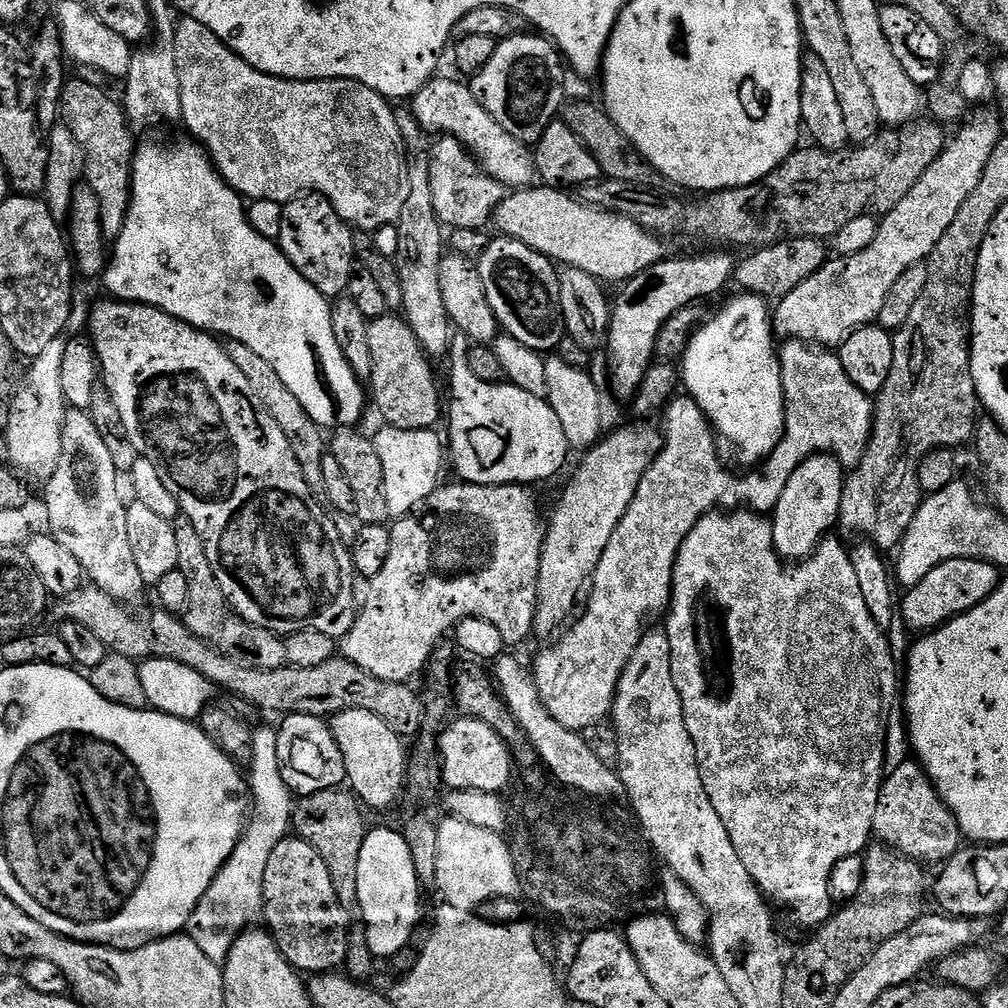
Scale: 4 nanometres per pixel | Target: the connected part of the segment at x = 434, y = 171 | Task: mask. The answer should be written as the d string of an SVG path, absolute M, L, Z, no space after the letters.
M441 136L431 145L430 155L430 194L434 197L434 214L438 214L441 225L451 230L483 229L484 223L496 215L496 208L506 195L503 184L499 184L479 160L463 148L452 136Z

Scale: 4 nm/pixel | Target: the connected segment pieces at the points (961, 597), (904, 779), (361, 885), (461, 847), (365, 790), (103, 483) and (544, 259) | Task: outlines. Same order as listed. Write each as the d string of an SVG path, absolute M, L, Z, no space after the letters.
M958 558L942 562L942 566L934 566L918 586L907 589L903 593L904 601L899 601L898 609L905 619L905 626L909 633L927 634L935 632L937 628L948 623L956 616L969 612L978 606L1000 585L1002 579L1001 569L990 562Z
M909 758L892 774L885 775L878 794L878 810L874 810L872 831L879 843L916 861L921 866L943 865L962 847L960 827L952 811L944 805L924 769Z
M376 828L372 832L371 829L364 838L364 855L358 858L358 911L364 915L363 923L373 957L396 956L411 942L416 923L420 920L420 888L422 882L414 870L414 858L410 854L410 846L406 846L403 831Z
M455 818L441 819L438 824L438 874L434 884L435 887L440 887L440 892L444 895L443 903L458 906L467 912L479 909L480 904L490 898L516 896L522 888L509 841L501 833L482 830L482 826L474 826Z
M342 710L338 715L331 717L330 727L334 738L338 742L338 750L342 750L342 762L346 762L346 780L350 785L351 791L365 809L388 808L404 792L404 780L410 776L410 760L404 757L405 741L378 714L370 714L370 710Z
M72 410L65 415L64 429L62 430L62 455L60 464L54 470L54 474L47 477L44 488L44 504L48 507L48 524L50 535L78 562L82 562L82 570L85 577L95 587L100 588L106 594L110 594L121 604L136 606L136 603L144 596L146 585L138 565L134 562L134 554L130 550L130 534L126 530L126 510L128 504L120 497L120 480L114 458L110 458L110 450L106 450L106 442L102 442L102 434L98 434L98 426L89 418L87 411Z
M501 235L499 239L489 239L478 261L482 286L486 286L486 298L490 302L490 310L494 310L496 315L496 323L507 335L518 338L518 342L536 352L555 353L566 339L557 265L547 256L509 236Z

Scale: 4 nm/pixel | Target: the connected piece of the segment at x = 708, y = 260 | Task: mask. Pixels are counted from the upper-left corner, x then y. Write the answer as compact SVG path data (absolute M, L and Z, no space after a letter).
M708 250L705 256L686 256L682 260L665 258L650 270L638 274L634 279L627 281L619 289L620 297L611 305L612 321L608 327L608 343L606 345L607 359L607 387L612 388L611 395L617 401L635 401L638 390L642 386L642 378L646 378L648 369L656 360L656 343L658 334L666 322L670 322L672 316L678 314L678 310L695 305L696 300L703 296L716 296L729 283L733 283L736 275L737 257L732 257L728 250Z

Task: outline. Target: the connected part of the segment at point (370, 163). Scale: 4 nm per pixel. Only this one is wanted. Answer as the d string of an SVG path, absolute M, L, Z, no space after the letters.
M184 18L176 25L174 38L174 58L178 62L178 82L182 94L182 114L180 120L185 124L191 135L202 145L205 152L212 159L220 177L229 184L233 190L249 201L269 200L280 205L285 205L295 196L301 194L315 194L325 196L334 206L334 210L353 229L375 233L377 228L387 224L396 224L402 214L402 206L406 206L406 198L410 198L410 182L408 181L408 151L404 148L402 134L398 130L396 112L393 105L365 84L353 80L283 80L260 72L250 66L238 54L234 54L220 41L218 34L206 30L202 22Z

